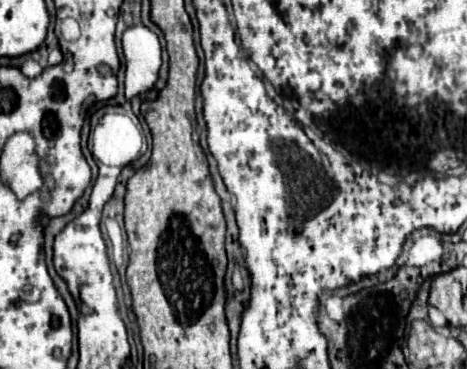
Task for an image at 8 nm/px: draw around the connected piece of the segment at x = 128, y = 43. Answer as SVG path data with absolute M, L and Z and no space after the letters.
M144 25L128 27L122 35L122 51L126 59L126 99L154 87L160 69L160 41Z

